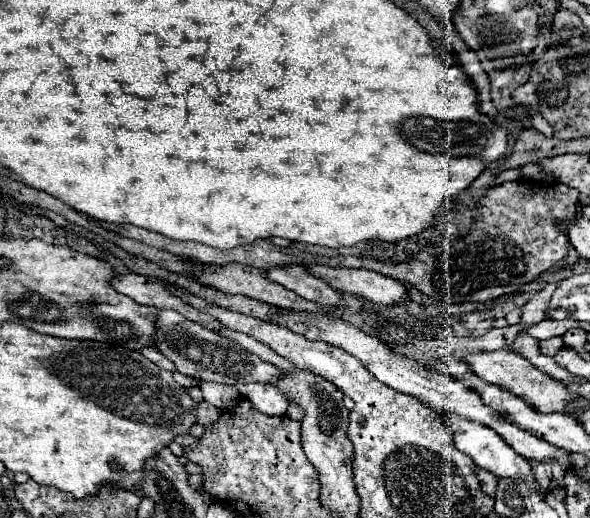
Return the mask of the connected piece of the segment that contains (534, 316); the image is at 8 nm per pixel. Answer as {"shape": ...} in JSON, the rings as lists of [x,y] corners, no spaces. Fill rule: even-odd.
{"shape":[[[547,284],[545,290],[537,292],[525,306],[523,306],[523,316],[521,316],[521,326],[533,326],[541,320],[547,318],[545,310],[547,310],[547,304],[551,300],[555,292],[555,284]]]}

